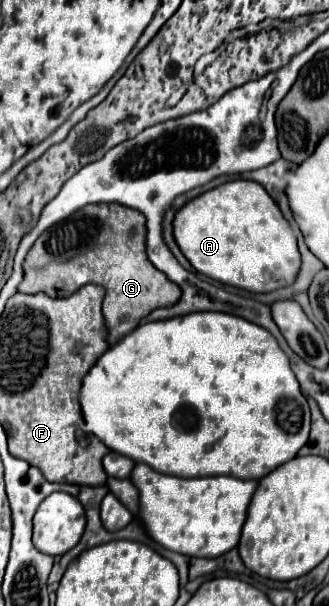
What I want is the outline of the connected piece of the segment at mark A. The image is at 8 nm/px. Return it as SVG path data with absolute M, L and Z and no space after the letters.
M253 180L225 182L197 196L177 212L173 228L191 266L221 284L265 294L297 280L301 254L295 232L267 190Z

